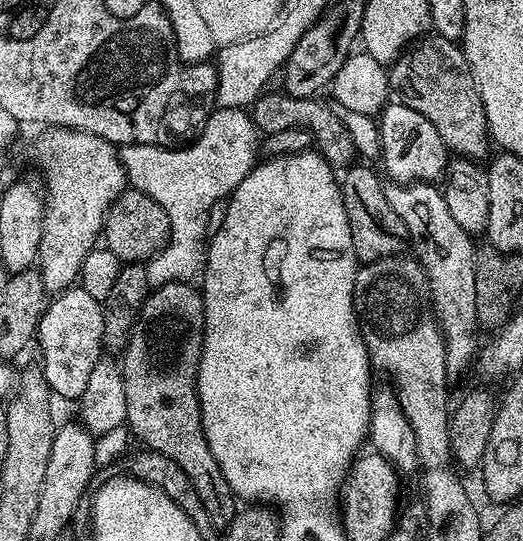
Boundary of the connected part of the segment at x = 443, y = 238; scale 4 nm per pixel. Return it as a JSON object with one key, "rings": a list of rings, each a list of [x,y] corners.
{"rings":[[[390,183],[386,185],[386,194],[392,211],[396,211],[404,223],[413,256],[422,264],[430,282],[430,299],[446,340],[446,370],[451,379],[458,379],[475,360],[474,332],[480,329],[476,315],[475,238],[452,219],[437,184]]]}

